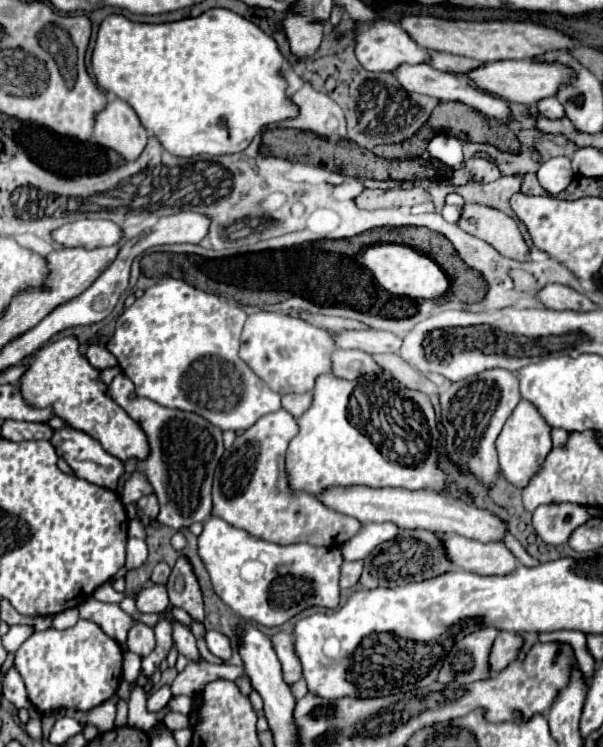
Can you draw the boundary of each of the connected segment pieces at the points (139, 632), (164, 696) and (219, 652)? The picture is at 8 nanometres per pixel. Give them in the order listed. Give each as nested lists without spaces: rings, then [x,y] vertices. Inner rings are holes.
[[[135,623],[127,635],[127,649],[139,657],[147,657],[155,649],[155,633],[145,623]]]
[[[169,685],[159,687],[157,693],[151,693],[149,703],[147,703],[147,709],[149,709],[149,711],[159,711],[159,709],[167,705],[171,697],[172,692]],[[159,691],[161,691],[161,693],[159,693]]]
[[[211,629],[211,631],[207,631],[205,641],[207,641],[207,647],[209,647],[209,651],[211,651],[213,655],[217,655],[217,657],[221,657],[221,659],[225,659],[225,661],[231,659],[231,655],[233,655],[233,645],[231,645],[231,639],[229,639],[227,635]]]

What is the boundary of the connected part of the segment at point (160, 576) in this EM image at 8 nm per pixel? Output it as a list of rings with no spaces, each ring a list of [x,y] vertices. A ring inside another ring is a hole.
[[[159,563],[159,565],[155,565],[155,569],[153,569],[151,581],[153,581],[155,585],[165,585],[169,573],[171,573],[171,567],[169,567],[167,563]]]

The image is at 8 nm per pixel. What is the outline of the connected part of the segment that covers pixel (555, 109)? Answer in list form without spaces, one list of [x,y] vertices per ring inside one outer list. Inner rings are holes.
[[[555,97],[541,99],[541,101],[537,103],[537,109],[539,109],[547,119],[563,119],[563,117],[565,117],[565,109],[563,109],[563,105],[561,105]]]

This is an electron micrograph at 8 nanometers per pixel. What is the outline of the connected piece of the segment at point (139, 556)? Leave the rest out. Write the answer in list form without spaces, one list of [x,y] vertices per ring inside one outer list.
[[[129,537],[125,567],[127,569],[135,569],[135,567],[143,565],[145,559],[147,559],[147,545],[145,545],[145,541],[143,539],[135,539],[135,537]]]

